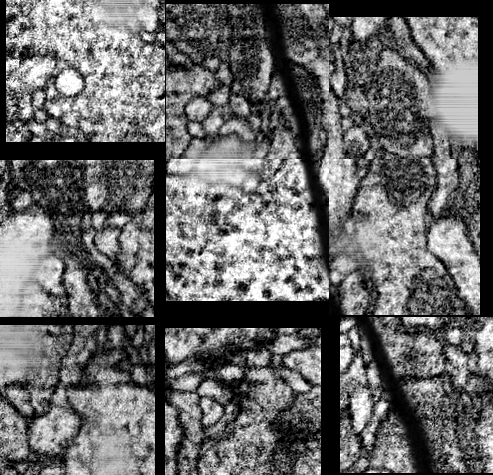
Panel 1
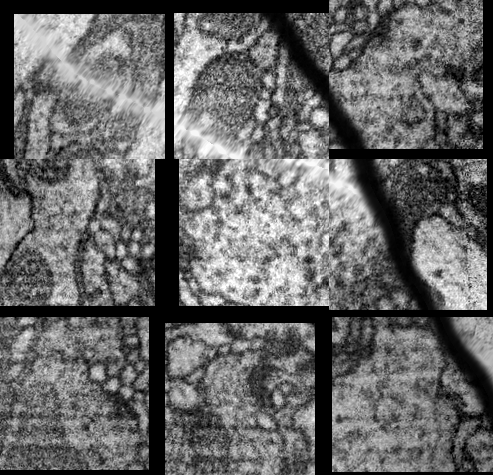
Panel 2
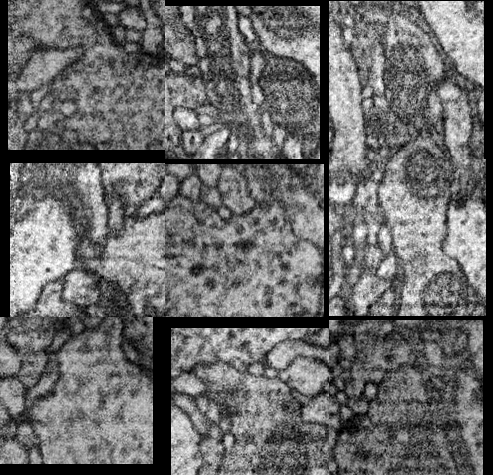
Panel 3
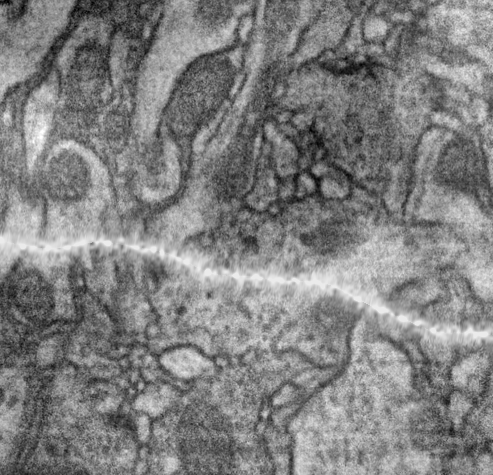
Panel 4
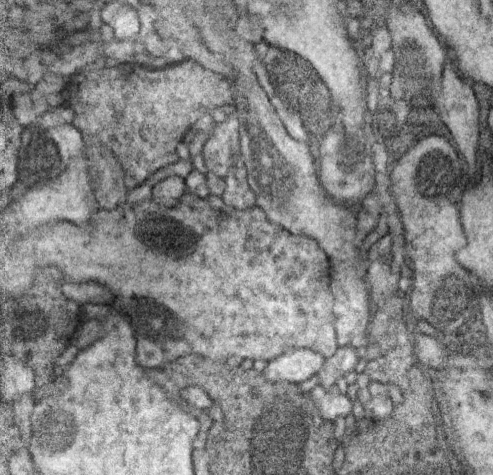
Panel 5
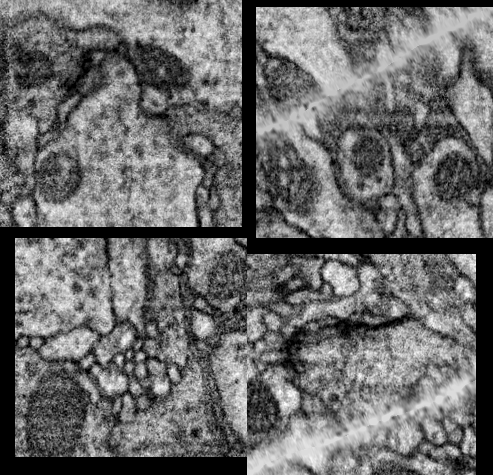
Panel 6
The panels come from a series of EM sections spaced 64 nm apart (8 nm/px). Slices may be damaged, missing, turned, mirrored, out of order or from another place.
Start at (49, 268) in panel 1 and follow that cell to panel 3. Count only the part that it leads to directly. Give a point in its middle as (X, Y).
(79, 289)

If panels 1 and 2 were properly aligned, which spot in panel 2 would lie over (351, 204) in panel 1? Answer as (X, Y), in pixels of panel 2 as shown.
(102, 180)

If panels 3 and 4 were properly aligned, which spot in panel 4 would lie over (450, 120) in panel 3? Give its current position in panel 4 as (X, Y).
(42, 121)

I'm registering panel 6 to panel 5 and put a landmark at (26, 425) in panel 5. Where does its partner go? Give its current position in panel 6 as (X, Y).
(30, 172)

